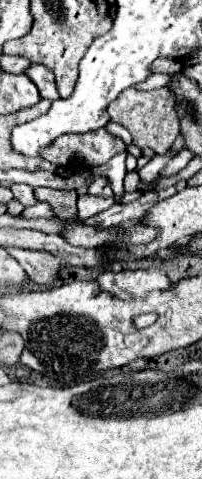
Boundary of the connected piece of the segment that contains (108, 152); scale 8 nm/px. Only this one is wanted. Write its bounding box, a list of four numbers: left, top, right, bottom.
[43,128,127,170]

